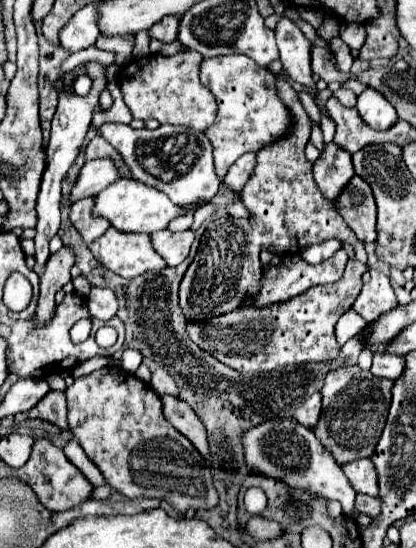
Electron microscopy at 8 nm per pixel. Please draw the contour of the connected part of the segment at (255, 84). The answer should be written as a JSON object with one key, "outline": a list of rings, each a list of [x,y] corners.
{"outline":[[[224,56],[202,60],[200,66],[202,84],[214,94],[218,112],[216,122],[204,130],[214,148],[214,168],[222,180],[228,168],[246,152],[258,152],[268,144],[284,138],[294,128],[292,112],[276,94],[276,74],[258,66],[248,56]]]}

